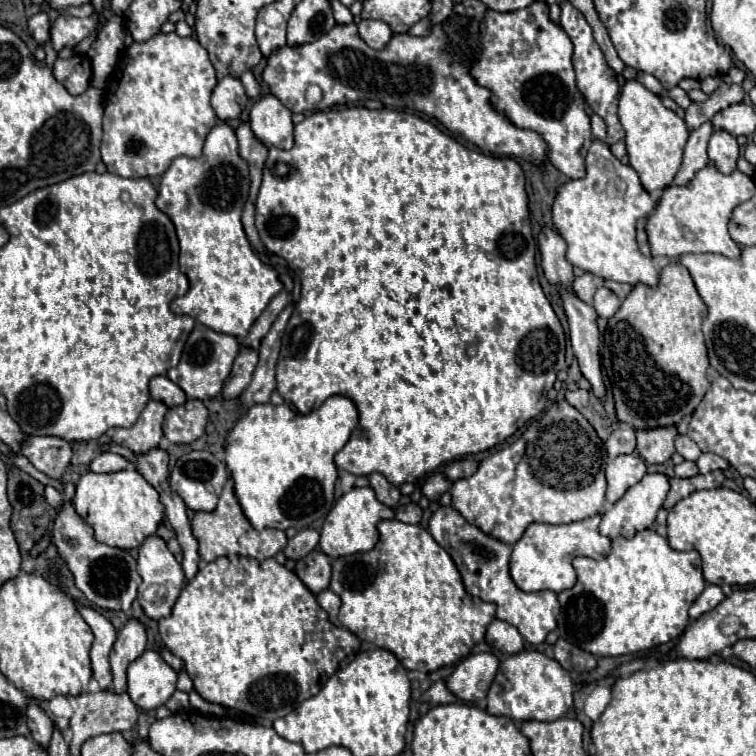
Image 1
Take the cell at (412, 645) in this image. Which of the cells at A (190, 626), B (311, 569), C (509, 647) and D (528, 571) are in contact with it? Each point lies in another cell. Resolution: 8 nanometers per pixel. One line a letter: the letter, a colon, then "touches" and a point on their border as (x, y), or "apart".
A: touches (354, 634)
B: touches (331, 573)
C: touches (486, 629)
D: apart

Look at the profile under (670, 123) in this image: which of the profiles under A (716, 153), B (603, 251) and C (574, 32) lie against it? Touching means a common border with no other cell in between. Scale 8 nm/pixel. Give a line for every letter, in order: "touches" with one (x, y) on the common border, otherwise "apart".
A: apart
B: touches (640, 181)
C: touches (620, 120)

